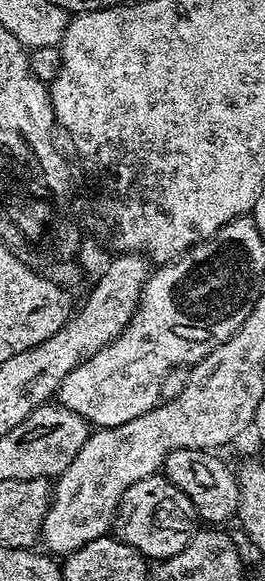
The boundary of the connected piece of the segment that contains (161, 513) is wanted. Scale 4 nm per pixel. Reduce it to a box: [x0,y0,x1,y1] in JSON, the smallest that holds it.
[115,472,197,560]

